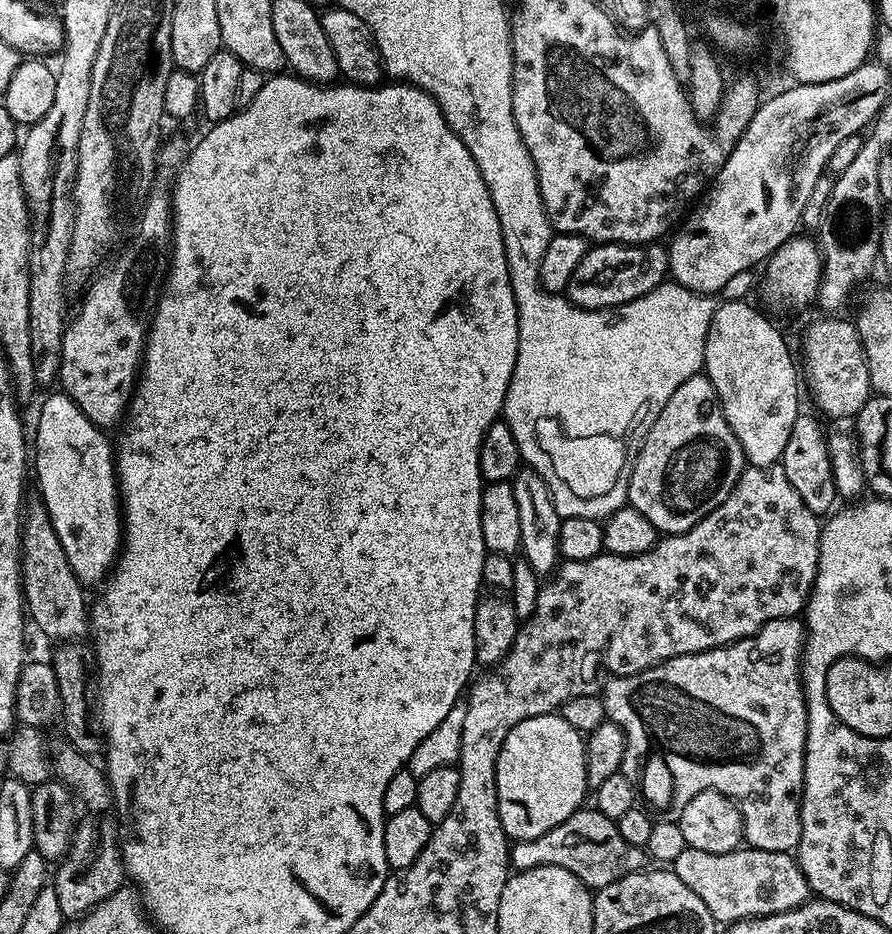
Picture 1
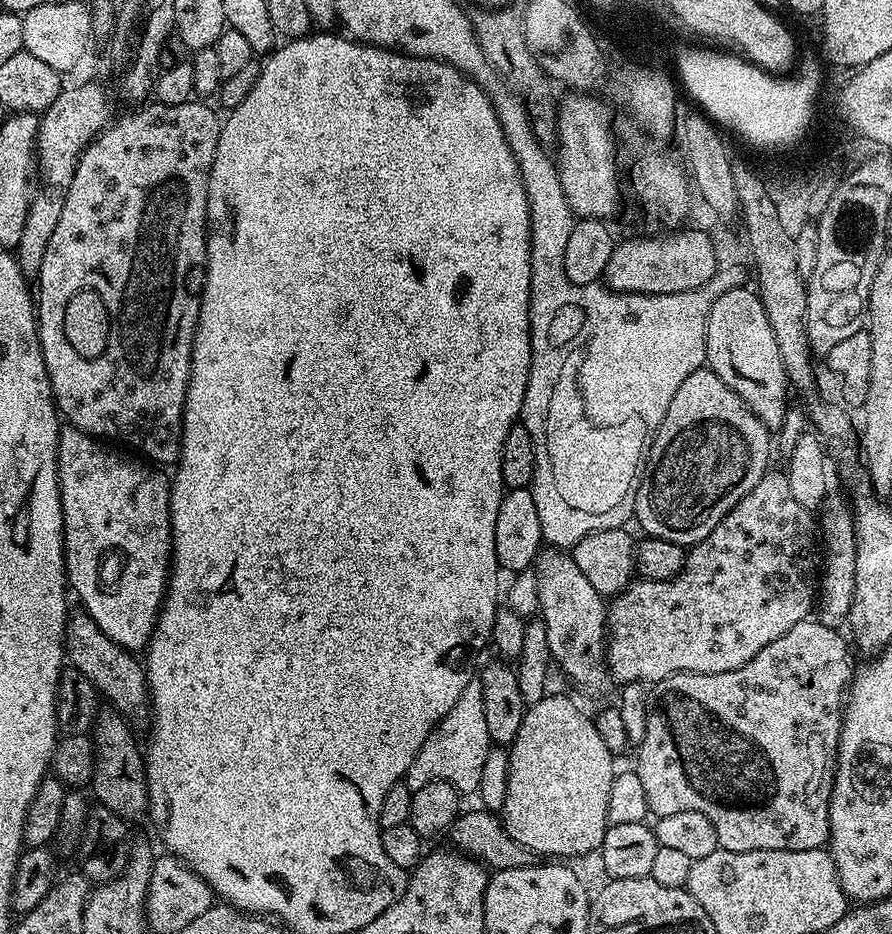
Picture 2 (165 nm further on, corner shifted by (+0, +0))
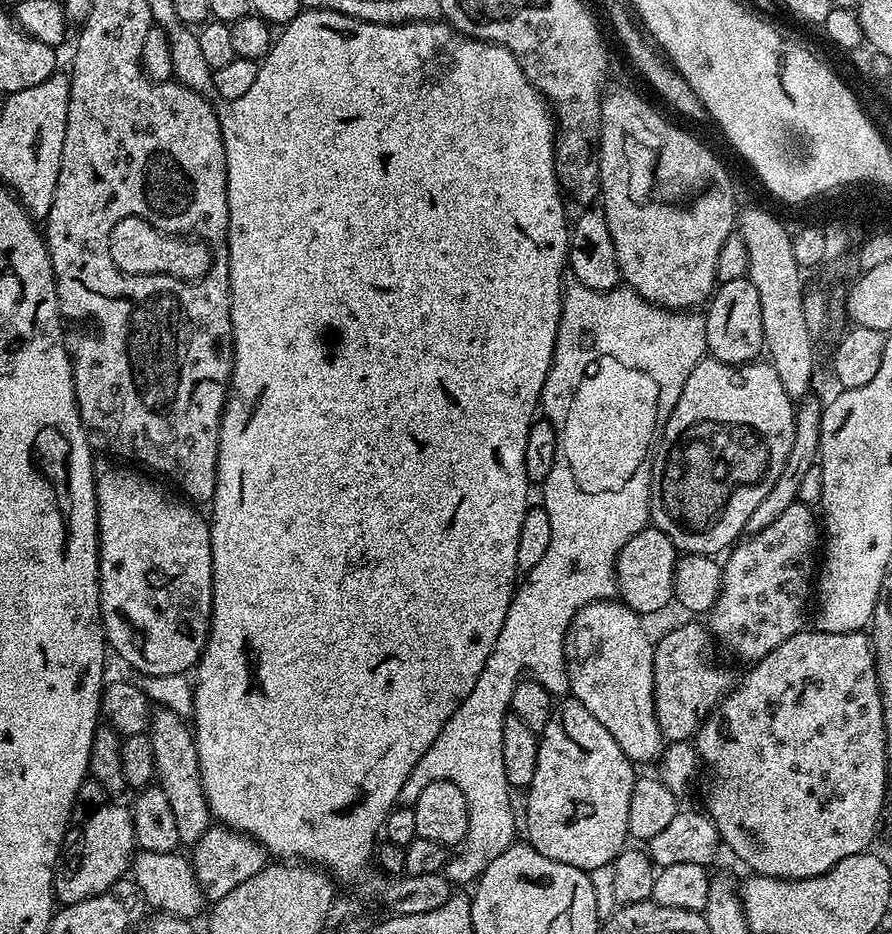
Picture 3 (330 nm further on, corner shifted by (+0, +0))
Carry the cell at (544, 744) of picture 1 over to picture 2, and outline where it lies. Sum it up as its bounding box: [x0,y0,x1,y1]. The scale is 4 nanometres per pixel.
[502,694,618,858]

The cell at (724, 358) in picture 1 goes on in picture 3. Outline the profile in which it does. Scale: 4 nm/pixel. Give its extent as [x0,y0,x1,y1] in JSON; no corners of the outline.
[704,278,765,366]

